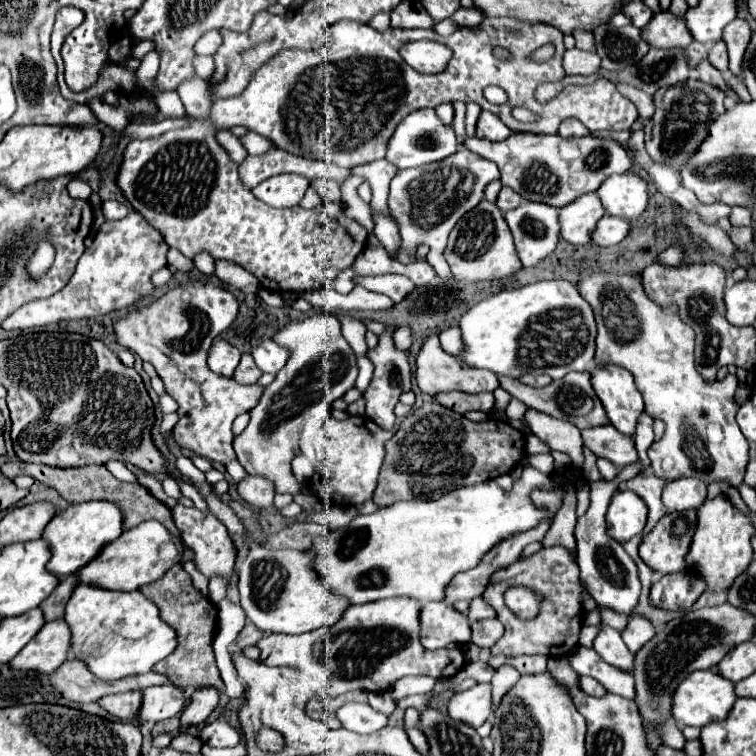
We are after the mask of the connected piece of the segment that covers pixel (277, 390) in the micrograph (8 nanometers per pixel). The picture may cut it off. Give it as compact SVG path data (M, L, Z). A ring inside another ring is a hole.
M317 314L299 322L291 322L283 330L279 330L273 340L277 340L277 344L281 344L283 348L289 348L289 364L285 364L285 368L275 376L275 380L269 386L265 386L259 404L249 412L251 420L247 428L235 438L233 446L235 446L235 454L241 466L247 472L257 472L257 474L267 476L275 484L277 492L287 492L295 496L301 492L303 486L295 480L291 472L291 460L295 452L299 450L299 434L303 430L303 424L307 424L309 420L317 422L317 420L327 418L331 414L331 404L337 398L341 398L349 388L353 388L359 368L357 368L357 358L351 346L341 336L339 320L331 314Z

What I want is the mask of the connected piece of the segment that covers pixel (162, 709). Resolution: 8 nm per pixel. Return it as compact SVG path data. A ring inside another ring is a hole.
M163 684L147 688L141 702L141 712L137 712L139 722L159 722L177 716L183 710L185 694L181 688Z

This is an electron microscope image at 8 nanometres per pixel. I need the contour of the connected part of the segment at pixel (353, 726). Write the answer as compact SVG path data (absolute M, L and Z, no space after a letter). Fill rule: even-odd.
M345 704L337 710L337 718L343 728L357 734L371 734L389 722L385 714L375 712L369 704Z

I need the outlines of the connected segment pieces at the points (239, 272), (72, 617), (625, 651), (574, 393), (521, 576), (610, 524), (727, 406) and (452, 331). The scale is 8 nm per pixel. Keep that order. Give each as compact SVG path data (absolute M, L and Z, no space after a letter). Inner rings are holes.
M217 260L215 262L215 276L231 288L237 288L245 294L257 294L257 278L233 262Z
M95 586L75 588L69 604L65 606L63 620L71 628L73 658L85 662L101 680L145 674L177 646L175 630L159 618L157 606L141 596L139 590L109 592Z
M599 624L599 634L593 642L593 650L611 666L633 674L633 660L635 654L629 652L629 648L625 646L625 642L621 640L621 632L613 630L611 626Z
M569 372L565 378L553 380L545 388L531 388L531 386L525 386L519 380L513 380L513 378L507 378L507 376L499 376L499 382L513 398L519 398L529 408L535 408L535 410L539 410L543 414L549 414L553 418L559 418L559 420L567 420L581 430L601 426L601 424L609 424L609 418L605 416L603 406L601 406L597 394L591 388L589 372Z
M563 546L541 548L539 552L519 558L509 568L495 572L489 578L489 588L483 592L483 600L495 608L499 622L505 626L505 634L490 649L491 654L503 656L521 656L521 654L545 654L545 656L569 656L579 640L581 628L581 588L579 588L579 572L577 562L569 550ZM525 584L531 586L537 594L543 594L545 600L539 602L539 612L533 620L519 620L513 612L505 606L505 592L515 586Z
M617 490L607 510L607 532L609 536L613 536L613 540L623 544L643 530L645 518L647 518L645 502L629 490L627 492Z
M583 272L579 292L595 312L595 322L599 328L597 354L595 354L597 364L613 362L627 368L635 378L637 390L643 392L645 412L651 418L661 418L667 424L663 438L659 442L653 442L651 448L647 450L653 474L667 482L677 478L701 478L705 484L717 480L729 480L735 488L739 488L749 462L749 444L745 436L739 432L739 426L735 422L735 412L739 406L731 402L739 386L739 378L735 374L729 374L721 382L713 384L703 382L693 362L693 338L695 338L693 328L681 322L675 308L661 308L653 300L649 300L637 278L629 274Z
M455 326L455 328L449 328L449 330L443 330L443 332L439 334L439 340L441 340L443 350L449 352L449 354L453 354L453 356L457 356L457 354L461 352L461 348L463 348L461 332L459 332L457 326Z

